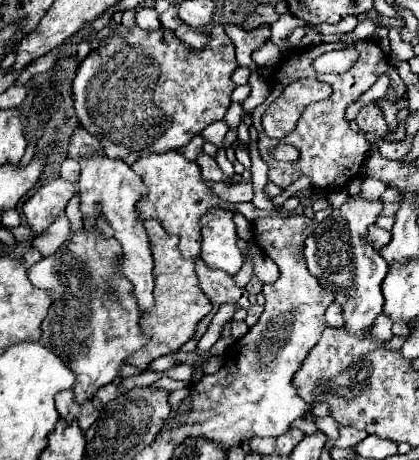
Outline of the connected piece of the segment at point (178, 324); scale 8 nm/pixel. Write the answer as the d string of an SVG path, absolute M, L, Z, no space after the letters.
M157 218L145 220L143 226L149 234L149 244L151 244L153 260L155 260L155 268L153 268L155 312L151 312L151 320L147 320L147 324L141 324L141 332L149 338L149 342L145 344L145 348L137 350L131 358L127 358L127 362L139 368L145 368L145 364L149 364L151 360L165 356L171 350L177 350L179 346L183 346L193 336L197 322L203 316L207 316L213 308L211 300L203 294L203 290L199 290L199 278L195 274L195 260L183 258L177 248L179 238L167 234Z

